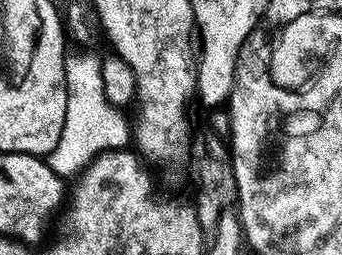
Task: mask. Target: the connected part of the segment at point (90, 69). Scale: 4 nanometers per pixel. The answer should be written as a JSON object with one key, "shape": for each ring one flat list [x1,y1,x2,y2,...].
{"shape":[[69,54,65,61,68,111,64,115,64,131,60,143,48,155,50,170,59,175,75,174,100,153,108,149,126,149,132,141,128,121,122,118,123,110,106,94,102,67,84,55]]}

